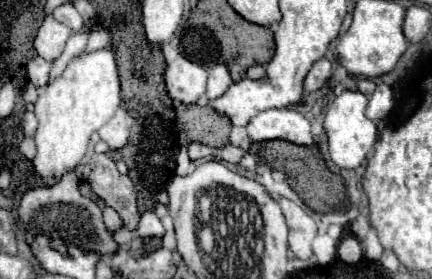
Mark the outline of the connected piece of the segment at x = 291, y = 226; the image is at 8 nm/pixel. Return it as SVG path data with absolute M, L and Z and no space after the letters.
M280 197L278 205L282 207L282 213L288 223L288 249L298 259L308 259L312 255L310 243L316 237L316 223L314 219L300 209L290 199Z

